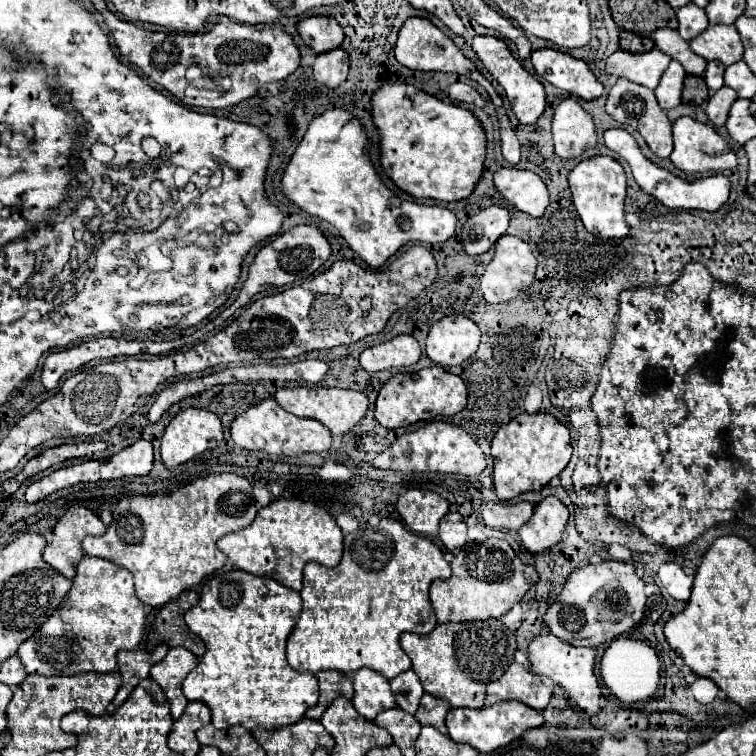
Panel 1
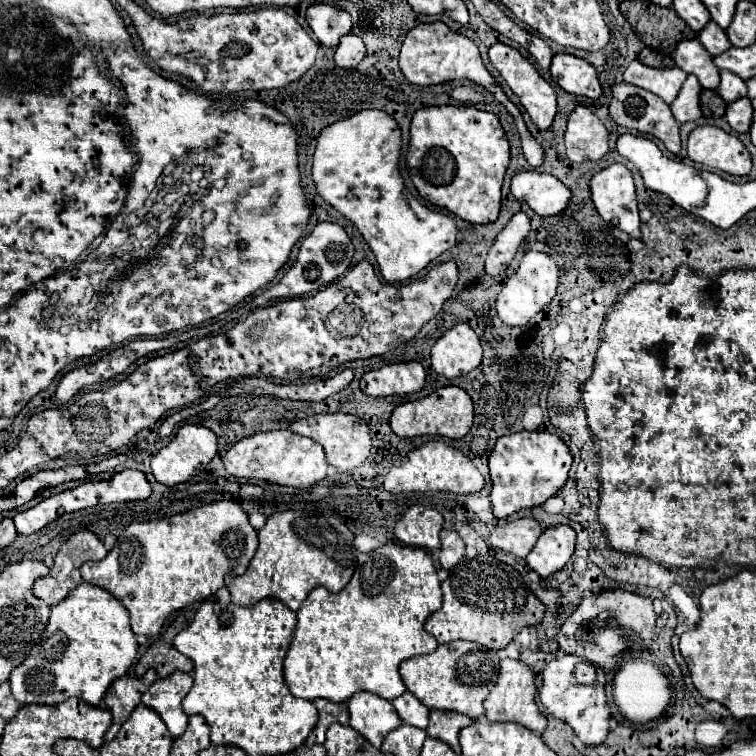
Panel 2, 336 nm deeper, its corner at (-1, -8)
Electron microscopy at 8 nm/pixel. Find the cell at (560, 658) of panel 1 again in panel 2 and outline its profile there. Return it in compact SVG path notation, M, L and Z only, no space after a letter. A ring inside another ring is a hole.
M562 656L546 664L542 678L544 682L540 688L540 702L546 706L546 710L554 718L560 718L570 724L576 736L586 746L602 744L610 730L610 710L606 702L604 684L598 682L596 666L578 656Z

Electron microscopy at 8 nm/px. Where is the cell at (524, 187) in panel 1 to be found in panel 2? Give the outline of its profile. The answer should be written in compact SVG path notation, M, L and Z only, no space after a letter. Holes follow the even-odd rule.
M518 172L512 176L510 192L518 202L528 204L538 216L554 216L568 206L570 190L552 174Z

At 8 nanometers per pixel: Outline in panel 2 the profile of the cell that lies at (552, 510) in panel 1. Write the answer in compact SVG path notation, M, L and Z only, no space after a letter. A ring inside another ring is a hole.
M558 524L546 528L540 534L536 546L526 556L526 564L530 566L530 570L546 578L566 566L566 562L574 552L574 546L576 546L576 534L570 526Z

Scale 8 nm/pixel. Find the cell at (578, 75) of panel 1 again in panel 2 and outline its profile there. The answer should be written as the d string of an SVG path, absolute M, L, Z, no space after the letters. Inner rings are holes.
M554 54L550 74L552 80L570 94L578 94L586 98L598 98L602 94L594 66L590 66L586 60L578 56Z

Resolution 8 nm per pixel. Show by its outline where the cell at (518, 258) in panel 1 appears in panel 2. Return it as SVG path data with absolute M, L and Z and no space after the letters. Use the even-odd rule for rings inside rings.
M532 250L526 252L524 258L520 260L518 270L508 278L508 282L498 294L496 310L500 320L510 326L526 324L552 300L552 296L556 294L556 286L558 286L558 264L544 252L532 252Z

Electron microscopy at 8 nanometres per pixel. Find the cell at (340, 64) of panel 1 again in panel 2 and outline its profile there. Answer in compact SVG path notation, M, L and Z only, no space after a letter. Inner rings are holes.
M356 34L342 36L336 54L334 54L334 64L340 68L354 68L366 54L364 42Z

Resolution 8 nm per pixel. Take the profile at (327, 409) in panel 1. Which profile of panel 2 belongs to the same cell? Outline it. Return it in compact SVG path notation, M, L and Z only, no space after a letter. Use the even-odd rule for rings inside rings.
M344 412L314 414L314 416L308 416L308 418L302 418L302 420L296 420L296 422L290 422L290 430L300 434L300 436L308 436L314 442L322 444L328 464L332 464L340 472L352 472L354 468L358 468L368 458L370 446L372 446L368 422L354 416L354 414L344 414Z

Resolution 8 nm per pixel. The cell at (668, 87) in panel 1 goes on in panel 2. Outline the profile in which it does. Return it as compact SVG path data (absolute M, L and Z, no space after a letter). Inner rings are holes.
M690 74L686 78L686 82L682 84L676 100L670 104L670 110L672 110L672 114L674 114L674 118L678 122L698 120L702 116L702 112L700 112L700 100L698 100L700 90L702 90L702 86L700 86L698 78L694 74Z

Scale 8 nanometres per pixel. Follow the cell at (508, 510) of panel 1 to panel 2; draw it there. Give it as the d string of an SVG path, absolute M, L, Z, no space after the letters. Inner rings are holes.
M520 518L506 524L500 524L490 534L490 546L500 548L518 558L526 558L526 554L534 548L542 528L534 518Z

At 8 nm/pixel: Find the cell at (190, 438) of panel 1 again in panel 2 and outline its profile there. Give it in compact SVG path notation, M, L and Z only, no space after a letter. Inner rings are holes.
M184 424L176 432L174 440L164 446L154 458L152 458L152 474L158 482L166 486L174 486L180 482L186 482L196 470L206 468L206 464L216 456L216 434L204 426L194 426L194 424Z

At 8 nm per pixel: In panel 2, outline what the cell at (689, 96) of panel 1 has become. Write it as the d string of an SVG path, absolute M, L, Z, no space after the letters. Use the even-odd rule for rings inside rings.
M702 90L700 106L702 106L702 116L706 118L724 116L724 110L726 110L726 102L718 96L716 90Z

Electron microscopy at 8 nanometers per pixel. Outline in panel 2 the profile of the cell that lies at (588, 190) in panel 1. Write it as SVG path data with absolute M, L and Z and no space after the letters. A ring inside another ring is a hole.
M612 164L590 180L596 212L606 224L620 228L632 238L640 238L640 218L632 172L622 164Z

